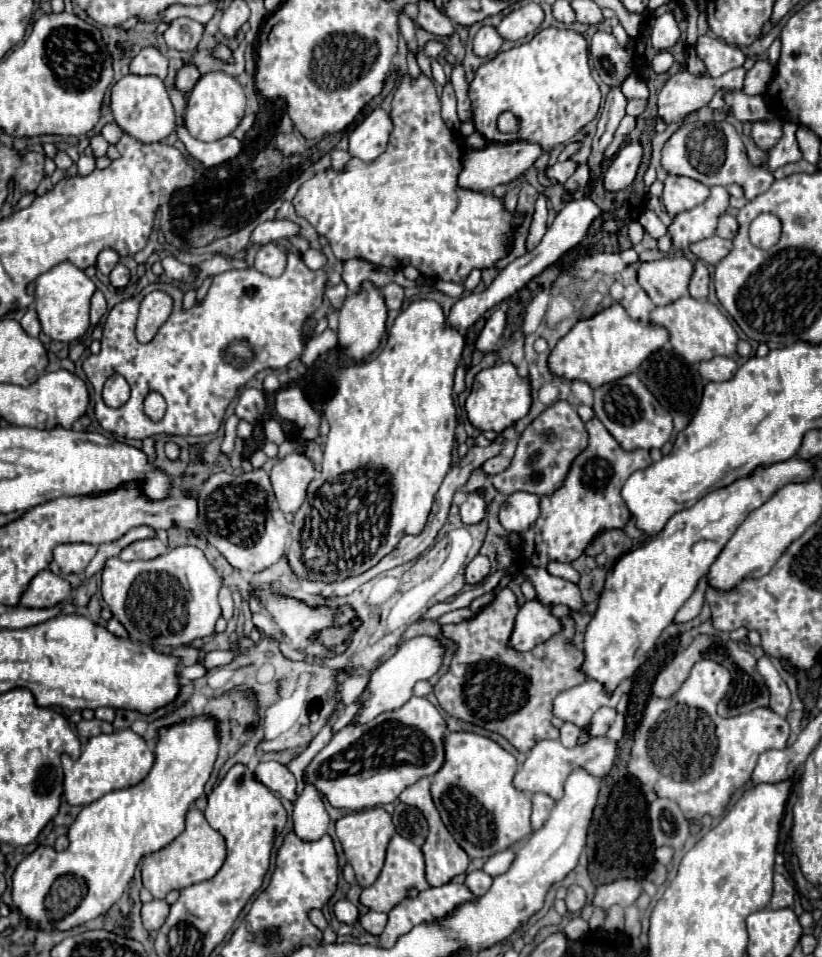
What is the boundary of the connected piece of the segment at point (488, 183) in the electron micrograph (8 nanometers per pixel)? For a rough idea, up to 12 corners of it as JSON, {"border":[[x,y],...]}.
{"border":[[533,142],[465,152],[459,186],[487,192],[523,176],[541,154]]}

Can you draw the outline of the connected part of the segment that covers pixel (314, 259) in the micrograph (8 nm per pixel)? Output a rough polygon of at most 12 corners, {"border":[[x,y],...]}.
{"border":[[312,248],[302,258],[311,270],[326,264],[325,256]]}

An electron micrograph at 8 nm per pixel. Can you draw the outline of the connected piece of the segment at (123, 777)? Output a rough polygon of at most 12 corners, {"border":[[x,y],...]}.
{"border":[[99,734],[63,754],[71,806],[129,788],[155,762],[143,736]]}

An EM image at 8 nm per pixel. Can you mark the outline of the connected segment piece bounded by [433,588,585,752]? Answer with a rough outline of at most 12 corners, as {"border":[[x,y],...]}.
{"border":[[503,588],[455,642],[433,692],[449,716],[519,752],[559,738],[551,706],[585,682],[573,616],[529,652],[509,648]]}

